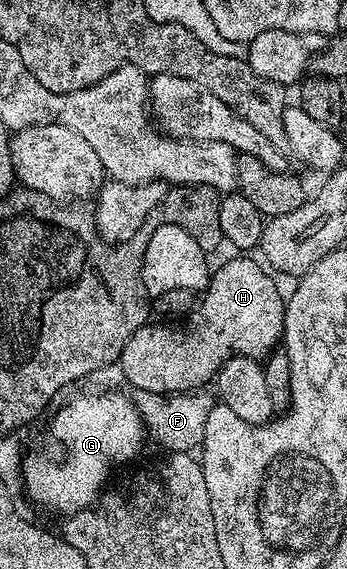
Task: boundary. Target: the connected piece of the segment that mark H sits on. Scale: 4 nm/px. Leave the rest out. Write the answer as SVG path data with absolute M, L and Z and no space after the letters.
M235 257L228 263L214 268L210 283L202 292L197 305L191 308L182 321L148 321L129 341L125 341L125 349L118 361L118 368L123 378L136 391L177 395L194 393L207 382L214 380L220 367L232 359L234 355L244 355L250 359L264 360L280 344L283 338L283 322L285 321L285 295L275 288L276 276L258 258Z

